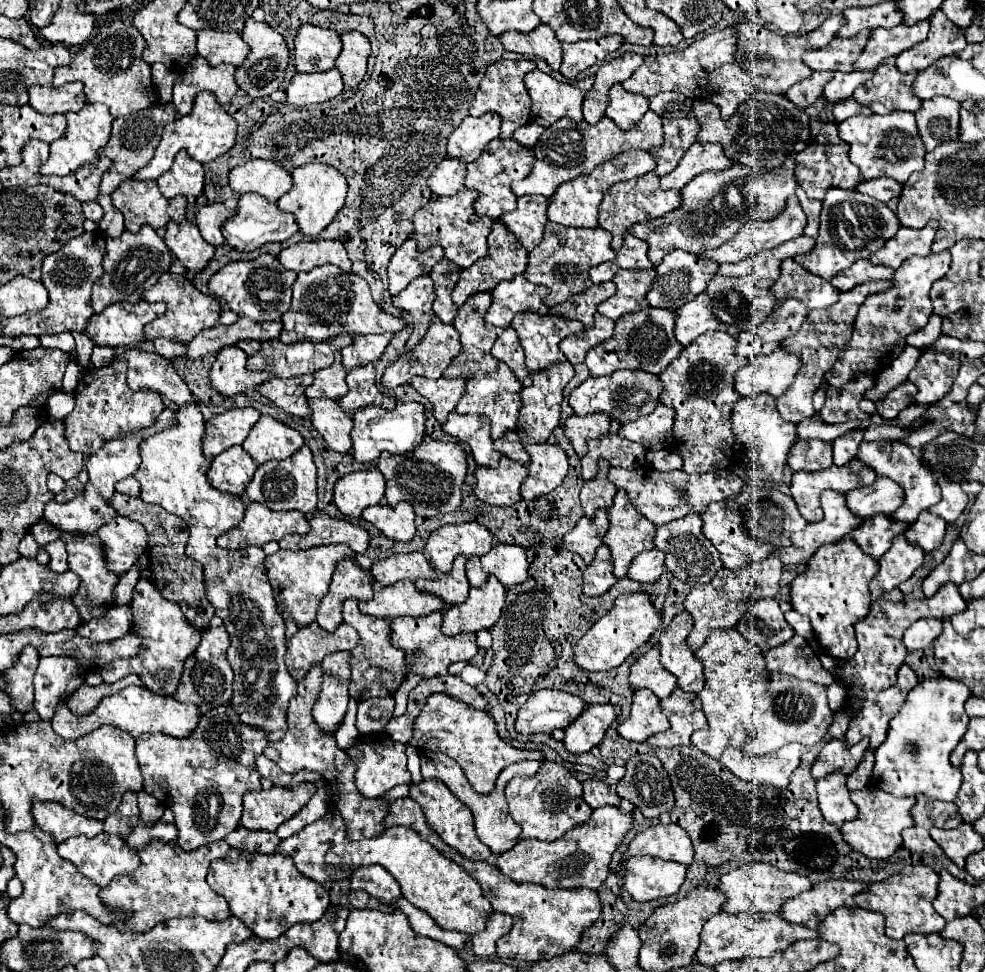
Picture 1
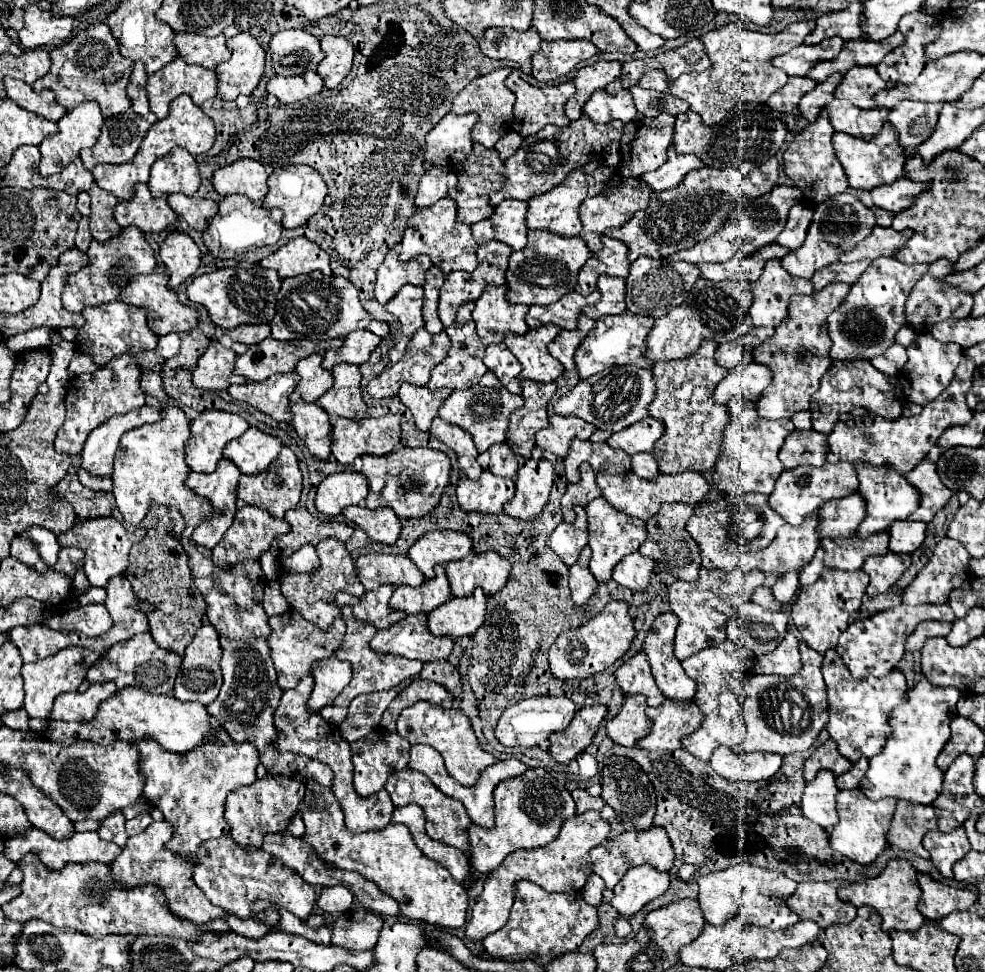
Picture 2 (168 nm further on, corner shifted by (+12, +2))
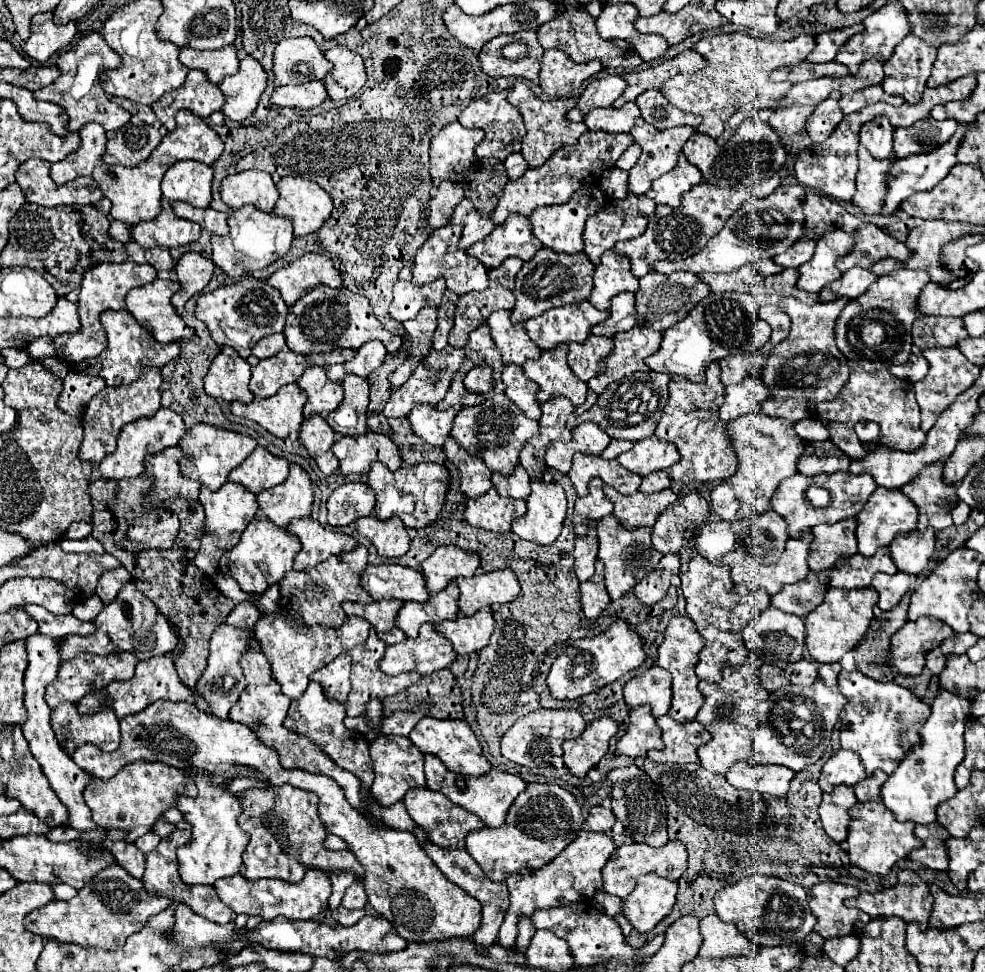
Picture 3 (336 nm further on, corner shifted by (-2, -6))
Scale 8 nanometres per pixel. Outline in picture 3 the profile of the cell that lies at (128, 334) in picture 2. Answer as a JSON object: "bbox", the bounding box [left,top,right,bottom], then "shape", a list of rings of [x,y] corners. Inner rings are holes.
{"bbox":[75,311,181,387],"shape":[[[105,311],[101,315],[101,325],[107,333],[107,347],[101,355],[93,357],[91,361],[83,361],[79,365],[75,365],[75,371],[79,373],[87,373],[87,375],[97,375],[103,377],[107,381],[107,385],[117,387],[117,385],[127,385],[129,381],[135,381],[139,377],[139,371],[143,367],[163,367],[165,363],[169,363],[171,359],[175,359],[181,351],[179,343],[157,343],[151,333],[147,333],[137,321],[135,317],[131,317],[131,313],[127,311]]]}

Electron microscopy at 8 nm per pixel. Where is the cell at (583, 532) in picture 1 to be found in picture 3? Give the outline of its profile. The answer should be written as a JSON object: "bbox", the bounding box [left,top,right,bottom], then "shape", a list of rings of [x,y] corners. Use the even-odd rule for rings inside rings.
{"bbox":[575,521,597,581],"shape":[[[595,521],[589,523],[589,533],[585,537],[575,539],[575,573],[579,581],[587,581],[593,575],[593,563],[597,559],[597,533]]]}

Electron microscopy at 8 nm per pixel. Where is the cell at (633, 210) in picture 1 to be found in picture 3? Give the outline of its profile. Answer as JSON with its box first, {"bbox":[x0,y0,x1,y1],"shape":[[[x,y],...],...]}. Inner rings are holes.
{"bbox":[583,193,655,265],"shape":[[[629,193],[625,199],[619,199],[619,201],[613,199],[609,203],[605,203],[605,207],[599,209],[599,213],[595,213],[595,215],[591,215],[587,219],[585,233],[583,233],[585,253],[591,259],[591,263],[599,265],[601,255],[607,249],[611,249],[617,241],[621,241],[621,239],[633,239],[639,233],[643,233],[643,229],[647,227],[649,217],[653,213],[655,213],[655,201],[651,201],[647,195],[633,195],[633,193]]]}

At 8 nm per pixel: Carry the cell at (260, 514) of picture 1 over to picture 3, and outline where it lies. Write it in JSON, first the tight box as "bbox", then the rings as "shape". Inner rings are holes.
{"bbox":[219,521,301,593],"shape":[[[251,521],[251,525],[247,525],[247,529],[243,531],[241,541],[235,545],[235,549],[223,555],[219,571],[235,579],[241,591],[245,593],[255,593],[255,591],[263,593],[273,583],[279,583],[287,571],[291,571],[293,557],[299,549],[301,549],[299,539],[287,529],[281,529],[271,521]]]}

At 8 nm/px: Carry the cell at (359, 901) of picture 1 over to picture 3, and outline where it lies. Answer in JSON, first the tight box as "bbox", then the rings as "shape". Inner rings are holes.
{"bbox":[333,905,365,925],"shape":[[[339,905],[337,909],[333,909],[333,919],[339,923],[339,925],[355,925],[361,917],[365,915],[365,909],[345,909],[343,905]]]}

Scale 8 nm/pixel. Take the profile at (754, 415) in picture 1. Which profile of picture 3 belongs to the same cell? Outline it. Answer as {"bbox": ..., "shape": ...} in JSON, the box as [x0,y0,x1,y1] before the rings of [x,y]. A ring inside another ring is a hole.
{"bbox":[711,411,805,521],"shape":[[[763,411],[743,415],[731,421],[727,429],[731,429],[733,447],[739,457],[739,469],[733,477],[723,479],[711,491],[711,509],[725,521],[739,521],[771,509],[769,501],[779,483],[797,473],[797,459],[805,449],[805,441],[797,435],[793,421],[771,419]]]}

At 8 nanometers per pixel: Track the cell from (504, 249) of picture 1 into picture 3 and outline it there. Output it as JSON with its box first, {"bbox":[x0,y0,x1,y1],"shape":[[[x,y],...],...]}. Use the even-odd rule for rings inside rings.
{"bbox":[449,257,523,347],"shape":[[[511,257],[507,261],[503,261],[503,265],[495,267],[495,269],[489,269],[489,287],[485,291],[471,291],[463,297],[459,297],[457,301],[457,309],[455,309],[455,325],[449,333],[449,345],[453,347],[463,347],[467,343],[467,335],[477,329],[479,325],[483,325],[487,321],[487,317],[493,313],[493,311],[499,311],[499,309],[511,309],[515,305],[515,295],[513,295],[513,283],[515,283],[515,275],[519,273],[523,261]]]}

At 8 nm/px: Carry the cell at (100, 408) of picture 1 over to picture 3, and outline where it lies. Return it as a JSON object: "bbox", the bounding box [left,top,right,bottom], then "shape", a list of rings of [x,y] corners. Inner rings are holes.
{"bbox":[79,367,161,463],"shape":[[[147,367],[147,369],[141,369],[141,375],[137,377],[137,381],[133,381],[129,385],[121,385],[121,387],[105,387],[103,391],[99,391],[87,403],[87,407],[81,415],[85,435],[83,435],[83,443],[79,449],[79,457],[83,461],[99,463],[105,455],[113,453],[117,435],[127,423],[133,423],[141,417],[151,417],[159,411],[159,407],[161,407],[161,389],[159,387],[161,387],[161,369]]]}

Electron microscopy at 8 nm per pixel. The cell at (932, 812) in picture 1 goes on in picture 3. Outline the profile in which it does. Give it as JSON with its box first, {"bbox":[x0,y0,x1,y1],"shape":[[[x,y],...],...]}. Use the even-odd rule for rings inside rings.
{"bbox":[909,823,949,871],"shape":[[[931,823],[931,825],[917,825],[915,835],[923,841],[923,847],[913,849],[909,853],[909,859],[917,863],[925,863],[925,867],[929,869],[947,871],[949,857],[945,849],[945,841],[949,839],[949,833],[939,823]]]}

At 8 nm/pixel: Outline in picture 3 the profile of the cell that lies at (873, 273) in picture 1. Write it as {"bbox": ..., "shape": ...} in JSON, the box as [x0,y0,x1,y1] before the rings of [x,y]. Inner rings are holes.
{"bbox":[819,267,877,303],"shape":[[[851,267],[849,271],[845,271],[841,275],[841,279],[833,281],[831,285],[823,287],[819,297],[821,297],[821,303],[829,303],[829,301],[835,301],[839,297],[849,297],[849,299],[855,299],[859,297],[861,293],[867,291],[867,287],[877,281],[877,277],[869,271],[869,269],[863,269],[863,267]]]}

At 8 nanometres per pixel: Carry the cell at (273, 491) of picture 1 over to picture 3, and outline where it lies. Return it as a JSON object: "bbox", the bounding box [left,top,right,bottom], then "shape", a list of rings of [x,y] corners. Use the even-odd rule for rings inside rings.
{"bbox":[257,463,313,527],"shape":[[[291,463],[289,477],[281,485],[275,485],[275,487],[259,493],[257,503],[263,509],[263,513],[267,515],[267,519],[273,521],[277,527],[287,527],[291,523],[291,519],[295,519],[295,517],[309,517],[311,505],[313,505],[313,487],[311,487],[311,479],[309,479],[307,471],[301,465]]]}

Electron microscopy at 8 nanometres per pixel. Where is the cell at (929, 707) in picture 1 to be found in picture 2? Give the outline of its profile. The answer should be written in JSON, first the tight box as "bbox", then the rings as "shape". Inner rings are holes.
{"bbox":[859,679,959,805],"shape":[[[921,679],[911,691],[905,705],[893,709],[893,733],[885,745],[885,749],[869,761],[869,771],[859,783],[859,789],[867,799],[883,799],[895,797],[909,803],[931,805],[941,791],[943,773],[937,769],[935,759],[949,741],[949,723],[953,715],[957,715],[955,703],[959,699],[957,689],[935,687],[927,679]]]}

